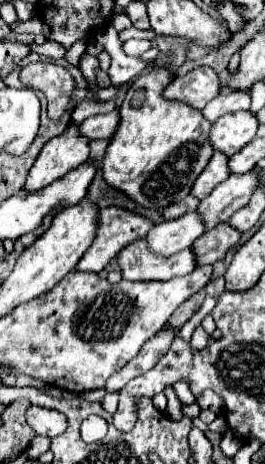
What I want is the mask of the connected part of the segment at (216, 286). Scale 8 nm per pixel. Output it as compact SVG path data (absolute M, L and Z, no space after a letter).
M220 276L214 279L211 283L205 286L205 291L208 296L217 297L225 291L225 278Z

